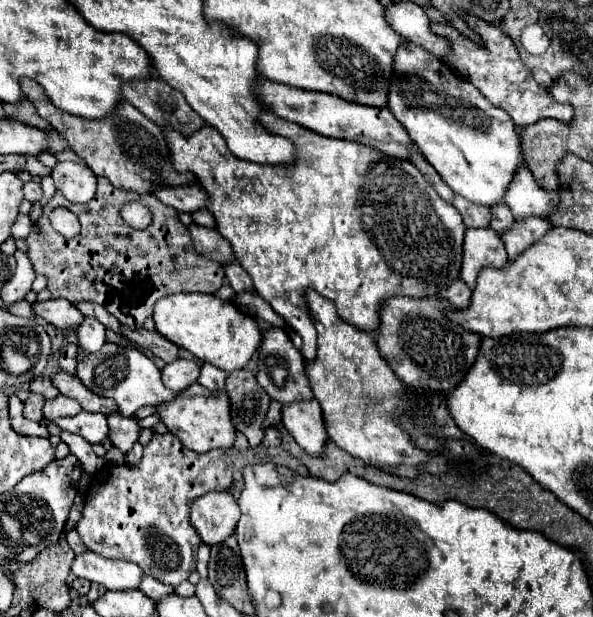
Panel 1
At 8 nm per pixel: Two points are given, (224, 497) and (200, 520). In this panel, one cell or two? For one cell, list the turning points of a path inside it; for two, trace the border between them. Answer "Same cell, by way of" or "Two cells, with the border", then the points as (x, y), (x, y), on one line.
Same cell, by way of (207, 511), (207, 526)

